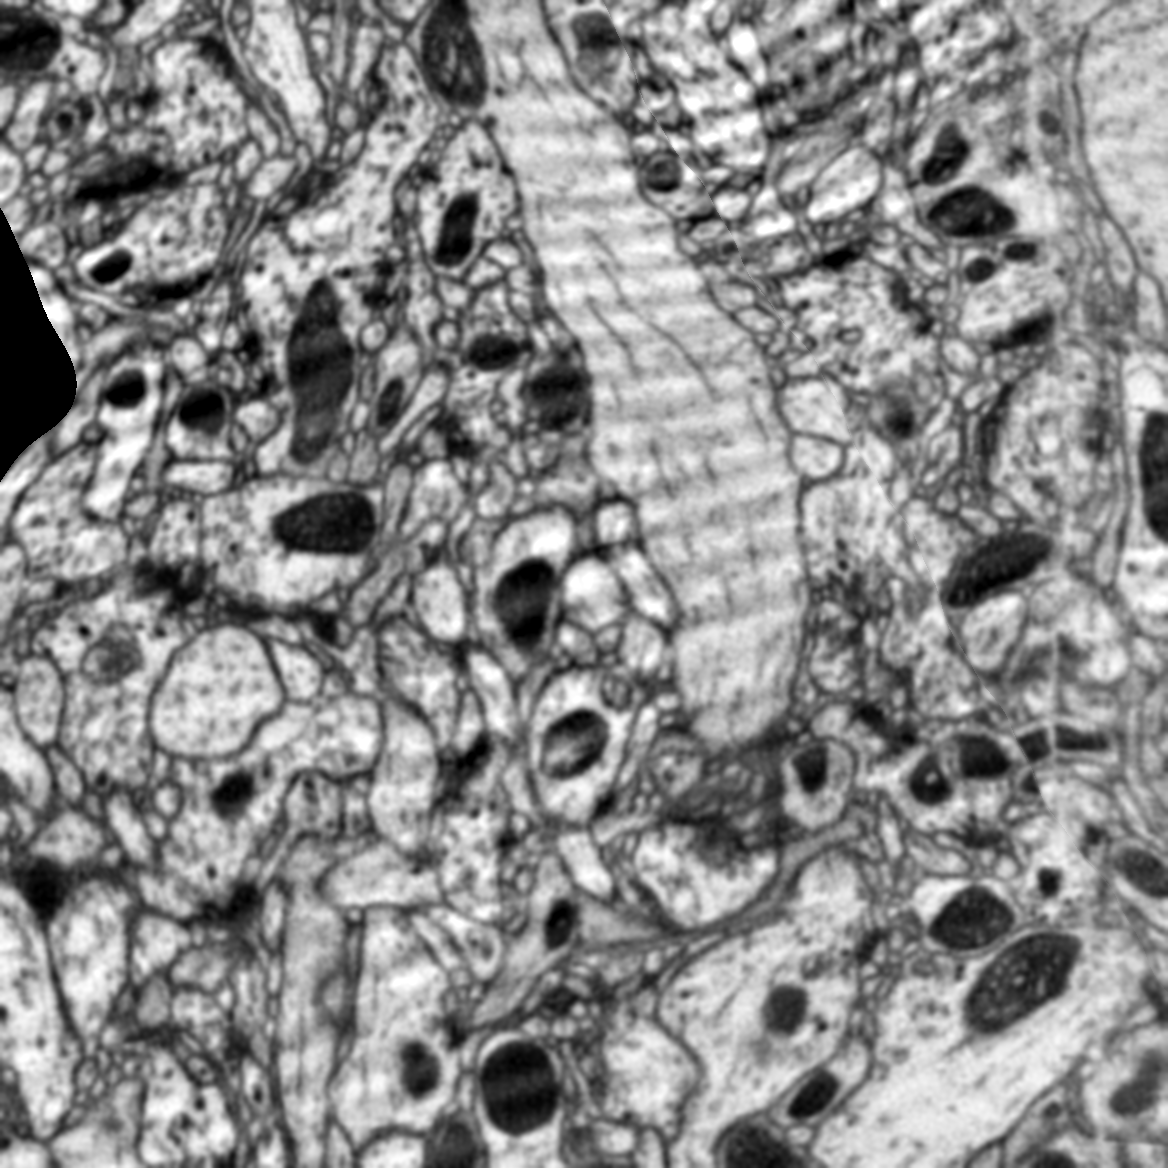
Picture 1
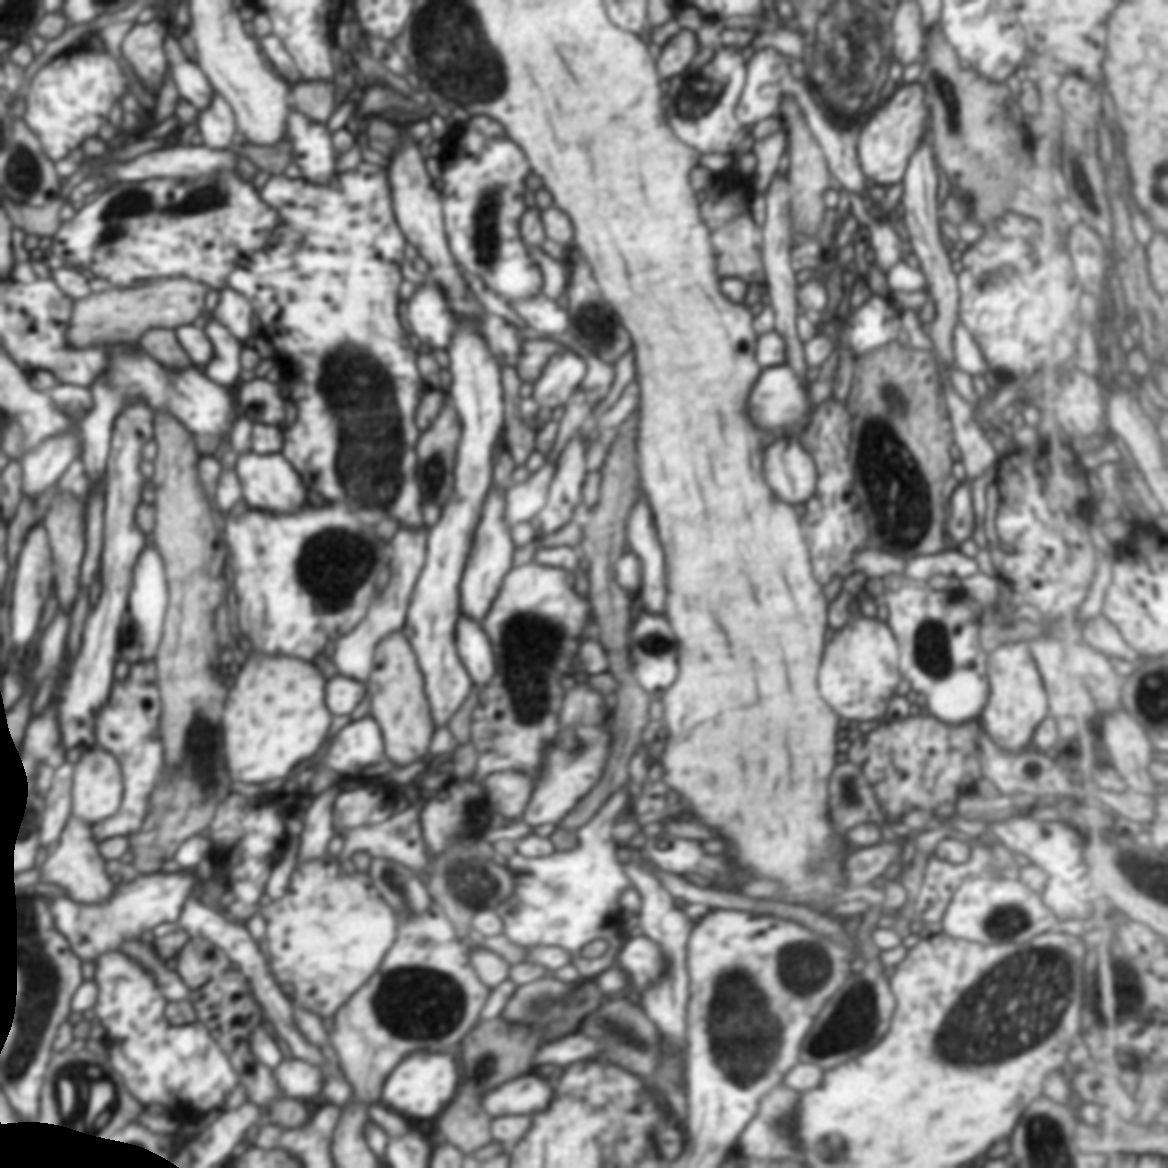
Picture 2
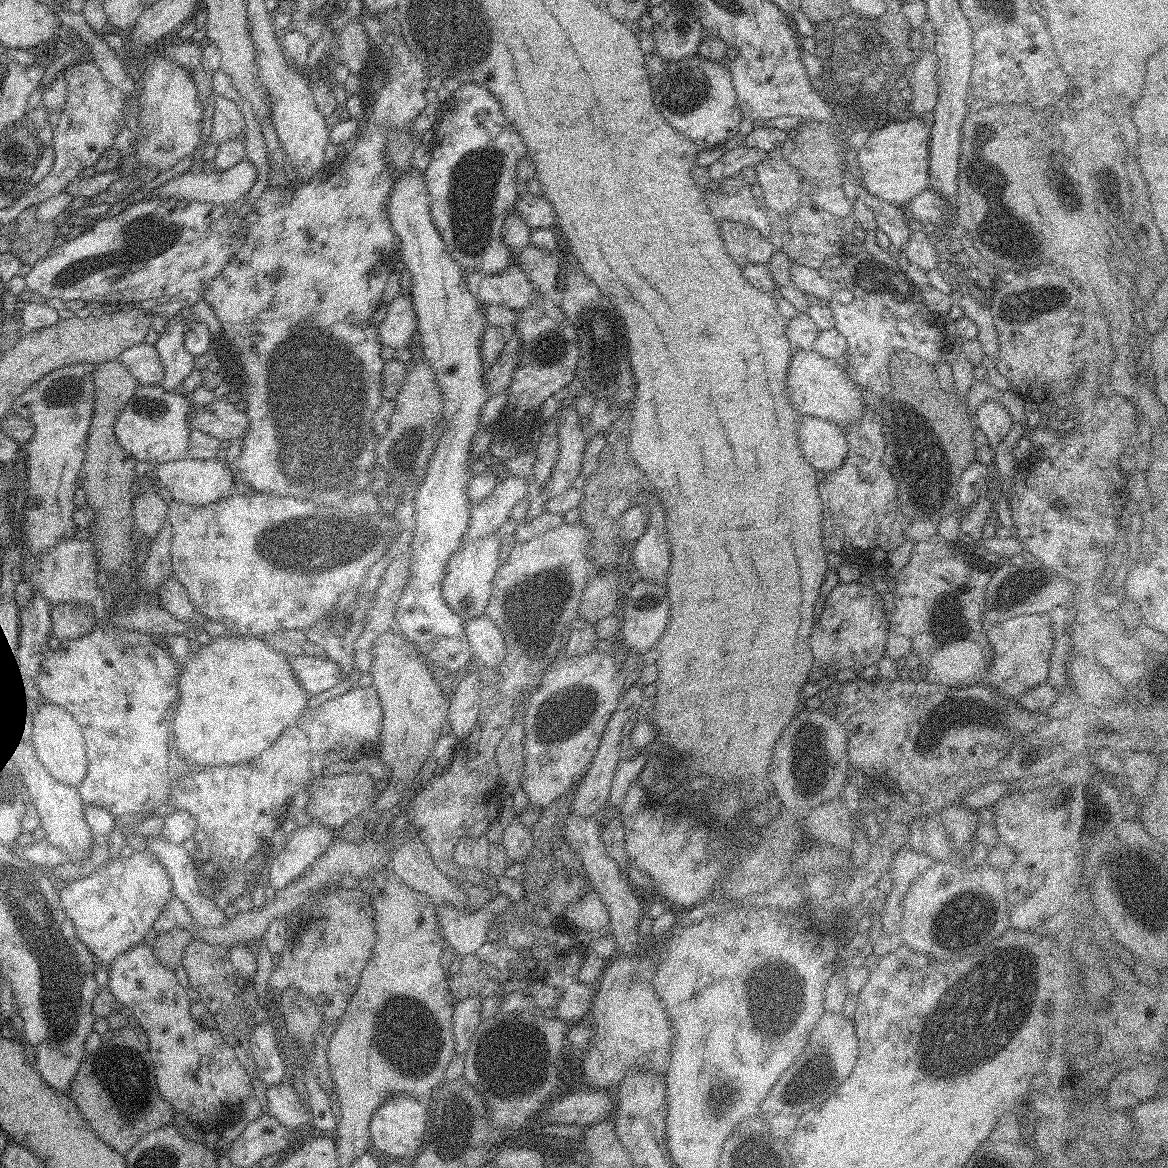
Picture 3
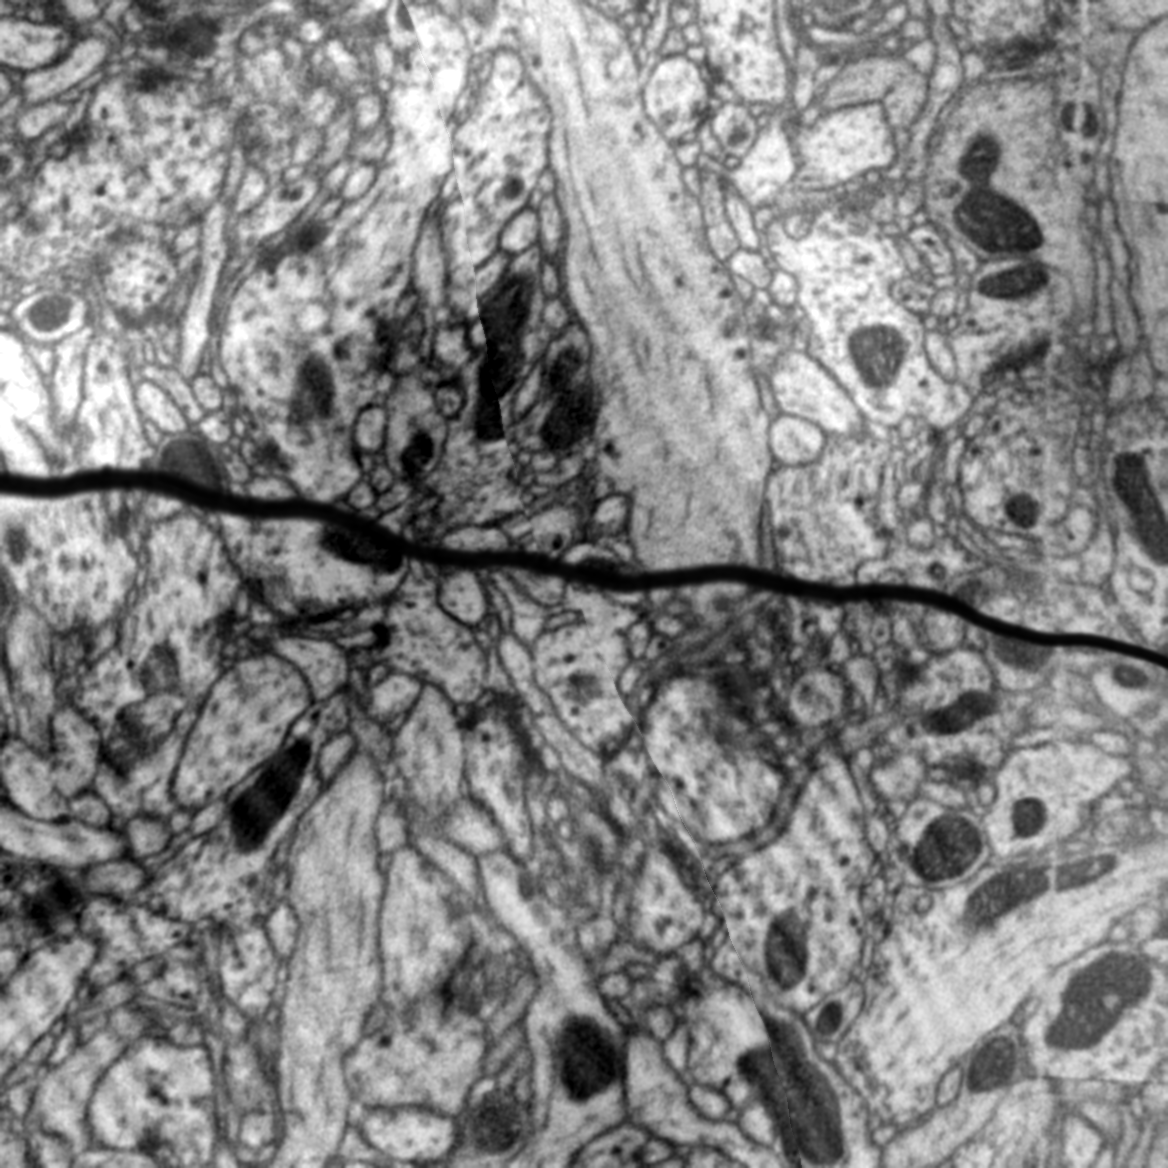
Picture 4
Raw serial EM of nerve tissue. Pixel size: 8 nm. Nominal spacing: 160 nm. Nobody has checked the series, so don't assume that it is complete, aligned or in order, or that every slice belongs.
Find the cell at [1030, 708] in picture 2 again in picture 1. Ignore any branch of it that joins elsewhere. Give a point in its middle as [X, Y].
[988, 635]

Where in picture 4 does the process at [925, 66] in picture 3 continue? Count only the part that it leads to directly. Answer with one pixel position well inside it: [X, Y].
[903, 103]

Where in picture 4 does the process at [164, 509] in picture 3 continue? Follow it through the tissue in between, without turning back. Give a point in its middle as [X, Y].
[148, 693]

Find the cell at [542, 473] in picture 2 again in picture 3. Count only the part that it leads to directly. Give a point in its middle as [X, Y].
[492, 513]

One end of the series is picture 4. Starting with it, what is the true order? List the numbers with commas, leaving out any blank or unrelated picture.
4, 1, 3, 2

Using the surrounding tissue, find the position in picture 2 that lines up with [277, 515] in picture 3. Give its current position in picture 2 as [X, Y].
[324, 517]

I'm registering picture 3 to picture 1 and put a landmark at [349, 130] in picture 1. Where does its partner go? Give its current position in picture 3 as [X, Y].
[337, 118]

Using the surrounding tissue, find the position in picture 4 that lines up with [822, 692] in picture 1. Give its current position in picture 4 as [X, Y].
[805, 628]

